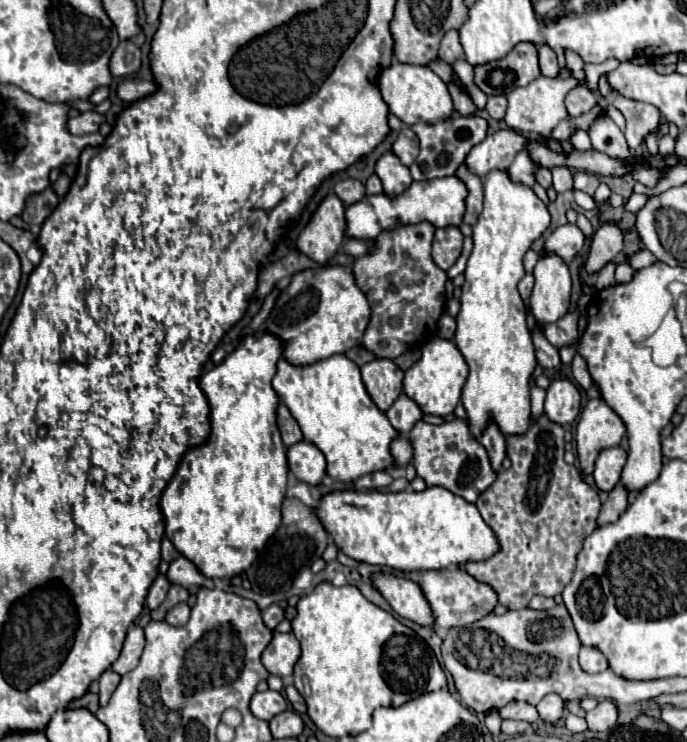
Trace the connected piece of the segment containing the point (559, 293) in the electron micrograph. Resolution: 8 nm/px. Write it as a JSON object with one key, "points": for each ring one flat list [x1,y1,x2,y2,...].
{"points":[[541,254,535,266,531,312,539,324,557,322,569,310,571,274,561,256]]}

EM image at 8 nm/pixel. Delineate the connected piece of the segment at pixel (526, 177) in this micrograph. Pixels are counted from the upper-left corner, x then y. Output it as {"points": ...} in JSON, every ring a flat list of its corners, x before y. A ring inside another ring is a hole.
{"points":[[519,152,513,160,513,164,507,168,509,176,513,176,513,180,523,182,527,186,535,184,535,172,539,170,539,164,529,156,529,152]]}

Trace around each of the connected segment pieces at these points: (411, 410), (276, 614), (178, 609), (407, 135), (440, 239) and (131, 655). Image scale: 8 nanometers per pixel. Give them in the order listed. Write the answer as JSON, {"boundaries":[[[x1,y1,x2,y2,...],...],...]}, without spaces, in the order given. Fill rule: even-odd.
{"boundaries":[[[401,394,385,414,387,414,391,426,403,436,407,436,411,432,411,428,415,426,415,422,423,418,421,408,407,394]],[[277,604,269,606,267,610,263,610,263,622,265,622,267,628,275,630,275,626,277,626,281,620,283,620,283,610,281,610]],[[179,602,177,606,173,606,169,612,167,612,167,618,165,618,165,622,169,622,169,624,173,624,173,626,181,626,181,624,185,624,185,620,189,620,189,606,187,606,187,602]],[[405,126,405,128,399,132,399,136,397,136,395,144,393,144,393,154,397,154,397,158,399,158,405,166,411,166,413,160,417,158,417,148,419,148,419,144,417,144,415,132,413,132,409,126]],[[457,226,437,228,433,240,433,262,441,270,449,270,461,254,461,246,463,246,463,234,459,232]],[[133,624,127,632,127,640,125,640,125,646,121,650,121,656,113,662,111,670,115,670,117,674,125,674,125,672,131,672,137,664,139,664,139,658,141,658,141,652,143,652,143,646,145,646,145,636,143,636,143,628]]]}

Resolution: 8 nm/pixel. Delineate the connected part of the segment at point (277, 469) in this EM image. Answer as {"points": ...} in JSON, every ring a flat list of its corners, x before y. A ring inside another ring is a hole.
{"points":[[249,334,239,340,237,348,219,366,199,380,207,402,211,402,211,434,203,444,193,446,183,454,175,476,161,496,165,536,173,542,179,554,189,558,209,578,231,578,247,570,281,524,279,510,287,490,289,468,277,428,279,396,271,388,275,364,281,356,283,344,275,334]]}

